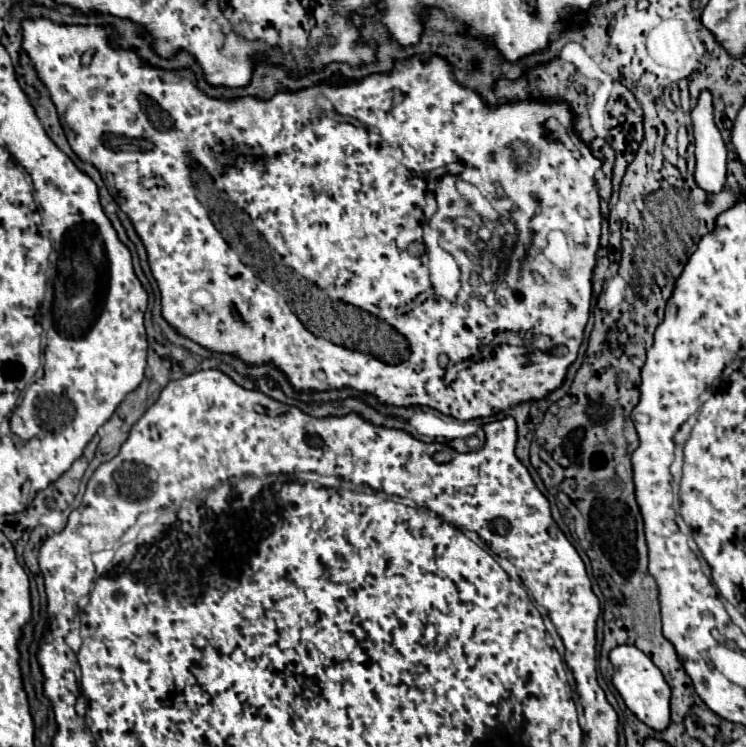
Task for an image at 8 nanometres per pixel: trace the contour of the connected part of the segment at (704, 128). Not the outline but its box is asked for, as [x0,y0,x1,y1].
[692,89,726,191]

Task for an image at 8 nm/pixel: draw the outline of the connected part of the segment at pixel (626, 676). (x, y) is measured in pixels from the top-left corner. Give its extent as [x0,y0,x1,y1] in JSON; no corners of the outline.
[610,645,670,729]

